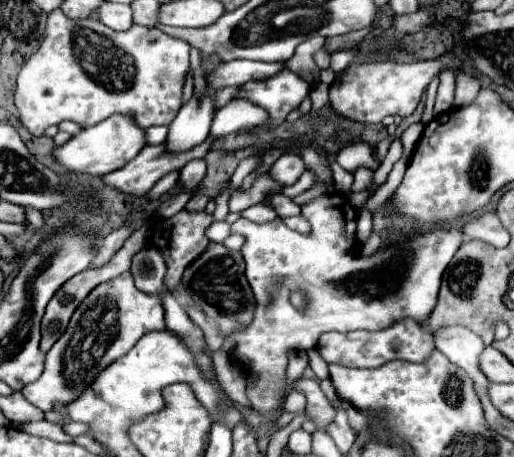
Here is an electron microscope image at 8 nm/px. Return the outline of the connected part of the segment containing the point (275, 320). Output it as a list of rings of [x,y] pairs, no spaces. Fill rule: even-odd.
[[[328,193],[324,197],[318,197],[312,203],[302,205],[302,215],[312,225],[310,235],[300,235],[298,231],[288,229],[282,219],[274,219],[274,221],[262,223],[262,225],[256,225],[252,221],[244,221],[244,219],[232,223],[232,233],[238,233],[246,239],[242,245],[242,257],[246,263],[246,277],[248,277],[254,294],[255,312],[254,321],[248,327],[234,333],[230,339],[224,339],[224,351],[226,353],[232,351],[232,355],[242,355],[242,357],[250,359],[248,373],[257,374],[256,382],[246,387],[246,394],[252,409],[270,421],[275,417],[282,401],[284,401],[284,392],[286,398],[292,390],[304,391],[307,399],[306,413],[317,424],[318,431],[324,431],[336,411],[332,409],[330,401],[322,393],[316,379],[310,379],[310,381],[298,379],[294,385],[286,383],[288,351],[312,349],[316,345],[318,337],[326,331],[342,331],[342,333],[356,331],[356,329],[378,331],[378,329],[386,329],[386,327],[394,325],[394,321],[400,321],[406,317],[410,317],[418,325],[422,325],[430,317],[430,313],[436,305],[442,273],[448,267],[448,263],[452,261],[454,253],[458,251],[458,247],[462,243],[462,233],[454,227],[452,229],[438,227],[436,231],[430,231],[424,235],[414,235],[412,239],[408,239],[404,243],[390,245],[390,247],[374,253],[372,257],[362,257],[362,255],[358,255],[358,251],[354,253],[356,215],[354,215],[354,207],[348,203],[348,199],[344,195]],[[296,289],[306,291],[308,307],[306,307],[304,293],[296,291]],[[292,305],[296,309],[306,307],[306,311],[296,311]]]

